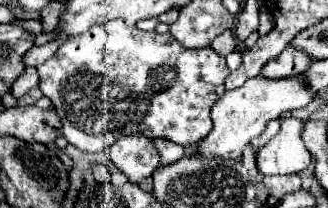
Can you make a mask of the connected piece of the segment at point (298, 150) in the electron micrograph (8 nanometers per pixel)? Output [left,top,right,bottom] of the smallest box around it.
[257,118,311,174]

